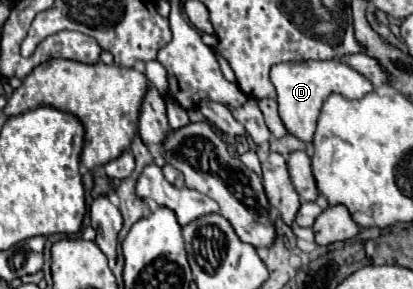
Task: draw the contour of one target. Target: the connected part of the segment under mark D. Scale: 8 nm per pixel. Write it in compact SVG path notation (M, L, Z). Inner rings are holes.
M342 60L282 62L270 70L270 80L278 92L278 110L286 130L304 142L312 140L320 116L320 108L332 92L338 92L350 100L362 98L368 92L372 92L370 80L366 80L360 72L356 72L354 68L350 68L350 64Z

